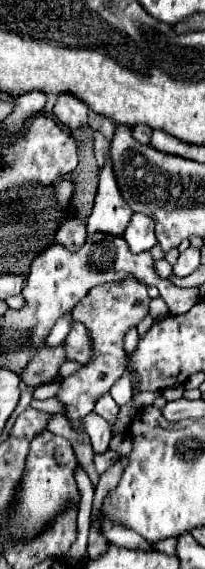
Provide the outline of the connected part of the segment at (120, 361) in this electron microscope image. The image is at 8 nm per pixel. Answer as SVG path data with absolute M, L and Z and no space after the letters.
M127 276L121 282L107 282L99 284L89 290L89 294L73 308L73 320L85 324L89 332L93 332L93 346L95 358L91 364L85 364L77 374L61 380L59 402L67 406L69 422L79 428L79 418L93 410L93 402L111 390L111 386L125 374L127 354L123 348L123 338L131 328L137 328L139 322L149 314L151 296L147 294L147 284L137 280L135 276Z

